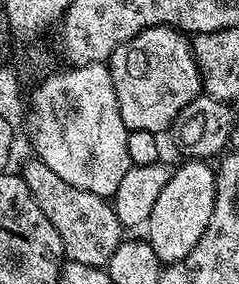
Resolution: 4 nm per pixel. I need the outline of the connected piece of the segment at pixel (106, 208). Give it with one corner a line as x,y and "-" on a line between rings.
40,158
32,159
26,162
23,169
25,181
35,202
39,202
39,208
43,210
43,214
47,214
51,226
55,226
59,238
64,242
66,257
75,262
83,262
83,266
105,268
111,262
111,256
115,254
123,239
123,225
119,222
112,203
104,196
96,196
87,190
79,190
79,186
71,186
71,182
59,178
59,174
55,174
55,170
51,170

